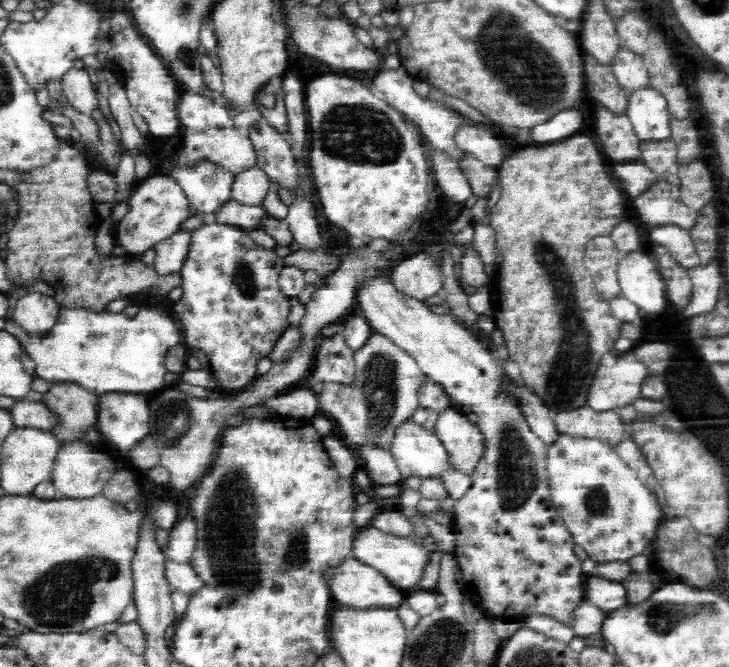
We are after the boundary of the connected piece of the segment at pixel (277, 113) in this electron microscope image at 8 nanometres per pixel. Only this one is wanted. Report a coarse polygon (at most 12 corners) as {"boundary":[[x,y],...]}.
{"boundary":[[268,82],[254,91],[253,107],[286,132],[284,91]]}

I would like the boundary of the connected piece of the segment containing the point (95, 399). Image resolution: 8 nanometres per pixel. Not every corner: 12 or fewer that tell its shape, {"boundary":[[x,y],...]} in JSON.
{"boundary":[[52,383],[41,402],[62,418],[62,445],[100,416],[101,397]]}

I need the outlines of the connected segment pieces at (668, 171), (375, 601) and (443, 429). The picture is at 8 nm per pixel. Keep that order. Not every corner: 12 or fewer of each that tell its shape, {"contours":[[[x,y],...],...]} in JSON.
{"contours":[[[671,138],[641,141],[640,162],[668,184],[681,185]],[[351,556],[330,574],[336,607],[394,610],[406,590]],[[460,409],[438,418],[436,436],[451,461],[472,472],[483,437]]]}

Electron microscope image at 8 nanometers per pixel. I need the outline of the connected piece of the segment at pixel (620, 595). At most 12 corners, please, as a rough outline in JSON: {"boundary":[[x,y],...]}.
{"boundary":[[590,575],[588,602],[609,613],[629,604],[621,582]]}

